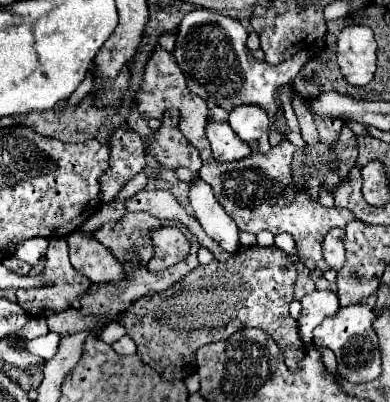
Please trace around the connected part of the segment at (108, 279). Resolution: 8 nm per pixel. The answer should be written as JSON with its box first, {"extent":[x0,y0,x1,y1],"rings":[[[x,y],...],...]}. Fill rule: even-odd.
{"extent":[66,231,122,283],"rings":[[[78,231],[66,237],[70,263],[94,283],[112,283],[122,277],[122,265],[94,239]]]}

